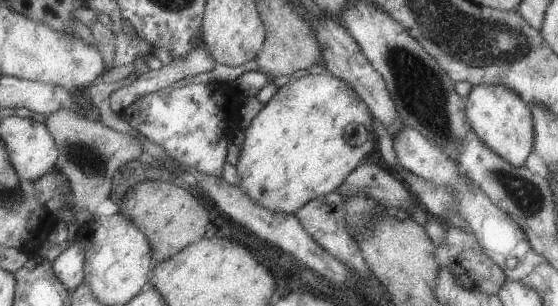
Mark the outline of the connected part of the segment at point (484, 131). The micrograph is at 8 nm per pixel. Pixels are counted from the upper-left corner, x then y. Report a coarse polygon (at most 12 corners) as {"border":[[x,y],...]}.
{"border":[[502,85],[464,98],[472,130],[524,167],[534,150],[531,108]]}

